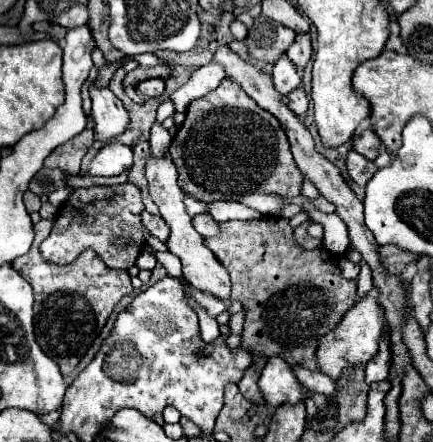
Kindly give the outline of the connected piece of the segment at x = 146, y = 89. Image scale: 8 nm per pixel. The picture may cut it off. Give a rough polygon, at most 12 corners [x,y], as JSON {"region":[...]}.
{"region":[[147,79],[137,91],[147,99],[161,97],[165,91],[163,79]]}

